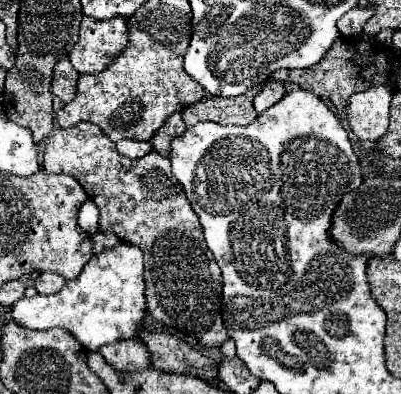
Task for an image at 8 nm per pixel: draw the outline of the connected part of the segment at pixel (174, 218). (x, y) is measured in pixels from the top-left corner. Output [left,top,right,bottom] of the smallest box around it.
[44,122,228,348]

